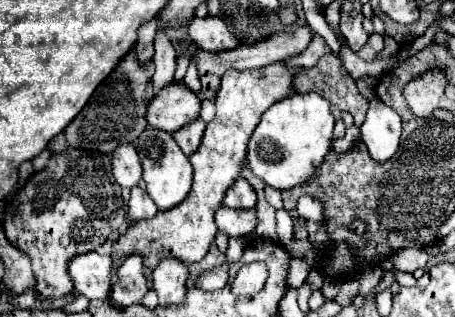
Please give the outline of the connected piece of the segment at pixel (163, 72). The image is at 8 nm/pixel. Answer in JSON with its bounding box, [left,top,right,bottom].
[154,32,176,88]

